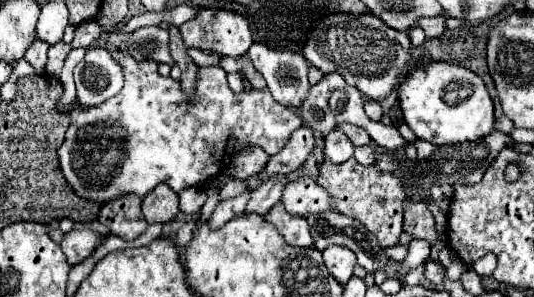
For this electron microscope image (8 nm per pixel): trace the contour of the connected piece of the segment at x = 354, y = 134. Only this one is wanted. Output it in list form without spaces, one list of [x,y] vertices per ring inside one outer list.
[[[350,123],[338,125],[338,129],[340,129],[344,135],[348,135],[348,139],[350,139],[356,147],[358,147],[358,145],[370,145],[370,137],[368,137],[368,133],[366,133],[364,129],[354,127],[354,125],[350,125]]]

